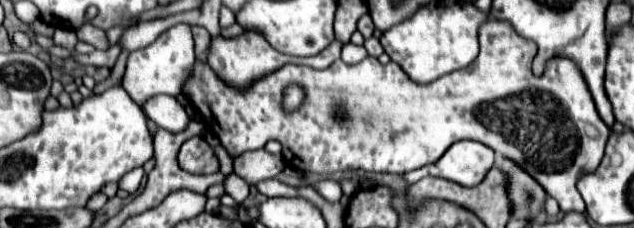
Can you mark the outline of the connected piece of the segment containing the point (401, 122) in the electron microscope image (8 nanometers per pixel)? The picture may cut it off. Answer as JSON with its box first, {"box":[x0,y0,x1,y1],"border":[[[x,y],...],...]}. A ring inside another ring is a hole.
{"box":[183,18,611,212],"border":[[[489,18],[479,30],[479,38],[481,52],[473,64],[445,74],[429,84],[413,82],[395,62],[383,66],[377,58],[367,56],[353,66],[337,60],[325,70],[287,64],[267,78],[255,82],[251,90],[237,92],[229,86],[223,86],[223,82],[215,78],[215,72],[207,64],[195,62],[195,74],[191,74],[187,80],[183,94],[193,102],[201,118],[209,122],[209,128],[231,158],[237,158],[247,150],[259,150],[269,140],[277,140],[283,146],[285,162],[289,158],[287,154],[291,152],[289,164],[301,168],[303,172],[335,174],[347,170],[365,170],[401,174],[437,162],[457,140],[477,140],[493,148],[497,154],[519,162],[519,166],[537,178],[547,194],[559,202],[561,212],[585,212],[585,202],[577,190],[577,182],[585,174],[597,170],[611,130],[599,118],[583,76],[579,70],[575,70],[575,66],[571,66],[571,62],[567,62],[567,58],[547,60],[545,72],[535,76],[531,64],[537,54],[537,46],[531,40],[517,36],[507,22]],[[287,84],[301,84],[305,88],[305,102],[295,114],[283,114],[281,110],[279,100]],[[589,126],[597,130],[595,138],[587,134]]]}

